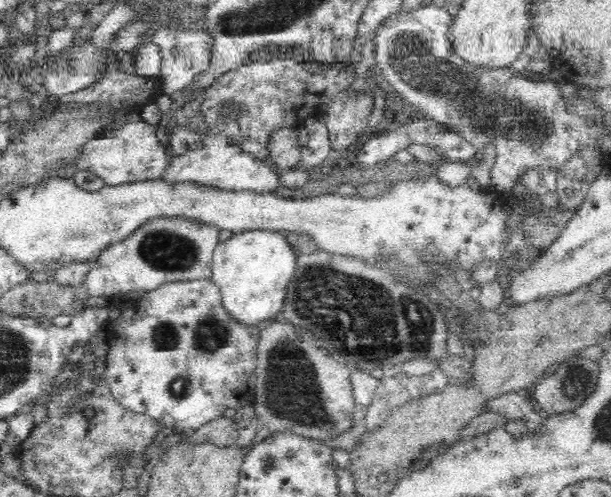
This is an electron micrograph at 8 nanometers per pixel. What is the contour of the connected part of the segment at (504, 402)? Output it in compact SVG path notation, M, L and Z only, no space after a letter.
M507 393L487 404L485 411L501 412L508 421L525 419L530 433L537 431L545 419L545 414L535 407L529 393Z

